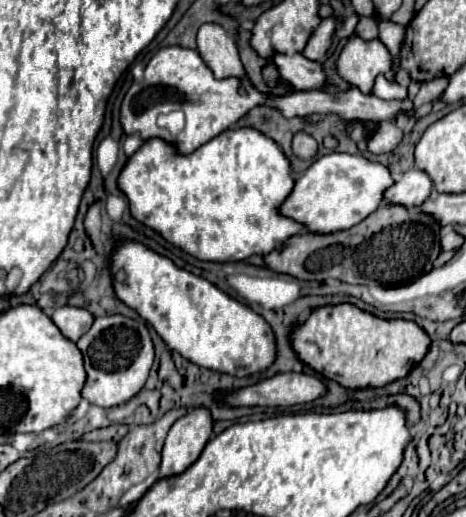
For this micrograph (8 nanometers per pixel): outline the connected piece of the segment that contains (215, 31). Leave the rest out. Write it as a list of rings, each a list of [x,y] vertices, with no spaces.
[[[203,24],[197,34],[197,52],[203,62],[213,70],[215,78],[245,80],[247,72],[239,60],[235,40],[219,24]]]

